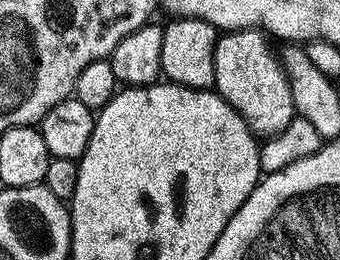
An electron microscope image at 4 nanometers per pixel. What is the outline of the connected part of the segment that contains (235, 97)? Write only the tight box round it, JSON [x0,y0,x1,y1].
[214,28,297,136]

